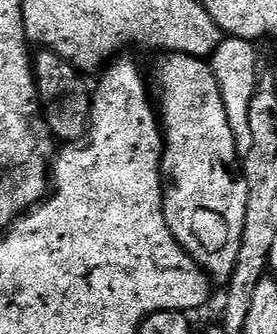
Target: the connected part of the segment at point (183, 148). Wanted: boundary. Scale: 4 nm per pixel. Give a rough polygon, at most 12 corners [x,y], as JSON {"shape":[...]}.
{"shape":[[211,65],[156,66],[164,215],[227,283],[246,184]]}

